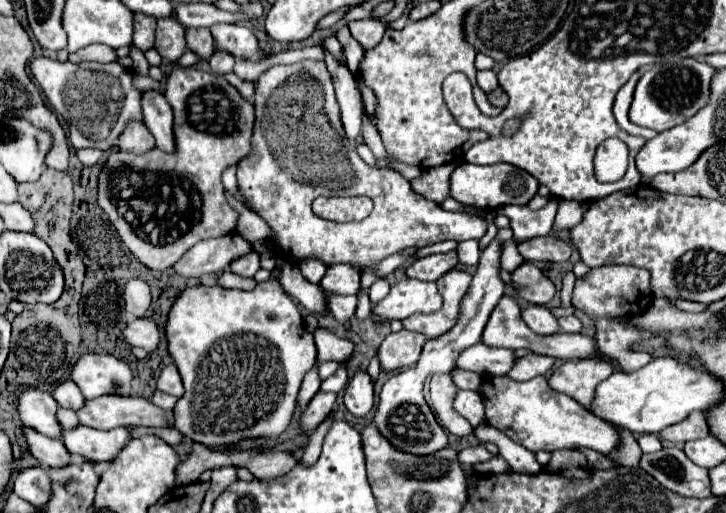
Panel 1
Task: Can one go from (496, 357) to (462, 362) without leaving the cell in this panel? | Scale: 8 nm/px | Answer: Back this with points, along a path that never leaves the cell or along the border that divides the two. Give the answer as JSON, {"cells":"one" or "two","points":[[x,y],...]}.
{"cells":"one","points":[[479,355]]}

